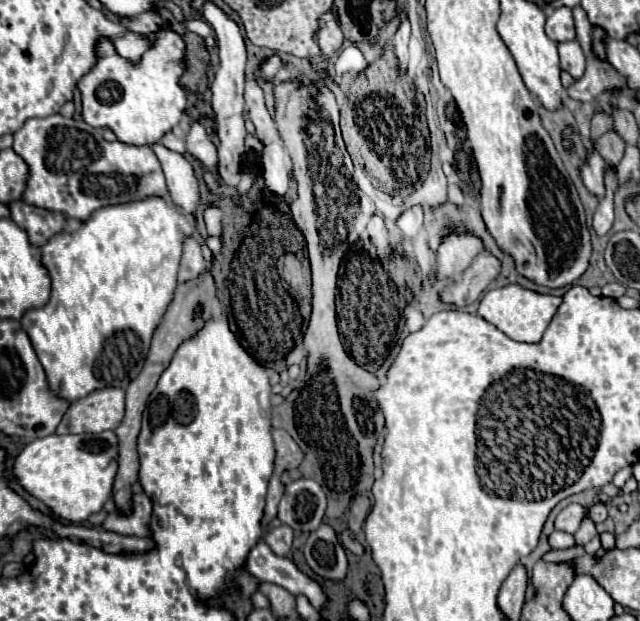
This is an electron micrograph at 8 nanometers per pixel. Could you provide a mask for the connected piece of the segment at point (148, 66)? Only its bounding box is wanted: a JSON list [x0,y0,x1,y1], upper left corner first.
[78,28,188,146]

